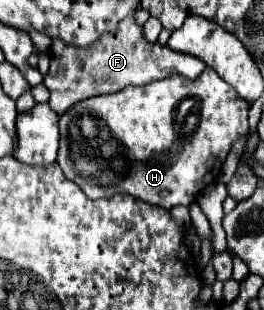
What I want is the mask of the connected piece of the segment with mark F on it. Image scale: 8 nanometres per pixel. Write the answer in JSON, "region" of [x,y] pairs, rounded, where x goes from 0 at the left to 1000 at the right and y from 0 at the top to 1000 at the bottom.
{"region":[[[511,55],[466,61],[443,113],[398,113],[375,139],[330,158],[269,152],[231,126],[208,126],[186,152],[186,184],[193,216],[186,242],[170,248],[170,281],[193,300],[186,345],[223,371],[239,371],[239,358],[277,345],[284,332],[360,306],[443,300],[481,274],[557,274],[572,261],[633,255],[648,242],[746,255],[777,223],[777,203],[731,177],[648,165],[640,152],[617,152],[602,139],[557,139],[542,126],[542,94],[511,74]]]}

